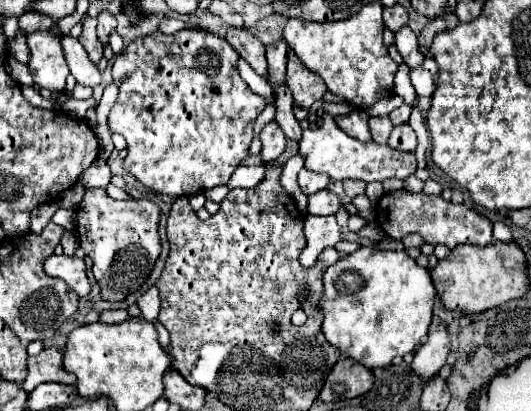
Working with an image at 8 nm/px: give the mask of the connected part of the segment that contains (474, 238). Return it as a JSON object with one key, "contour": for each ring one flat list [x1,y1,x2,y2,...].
{"contour":[[406,189,388,193,382,197,382,205,378,201,376,205,376,215,380,227,390,235,392,239,402,239,408,233,420,233,426,243,432,245,446,245,446,247,456,247,460,243,470,243,470,245,488,245,492,243,492,223,488,217,476,213,474,209,466,205,454,205,452,201,446,201,442,195,426,195,426,193,410,193]]}

